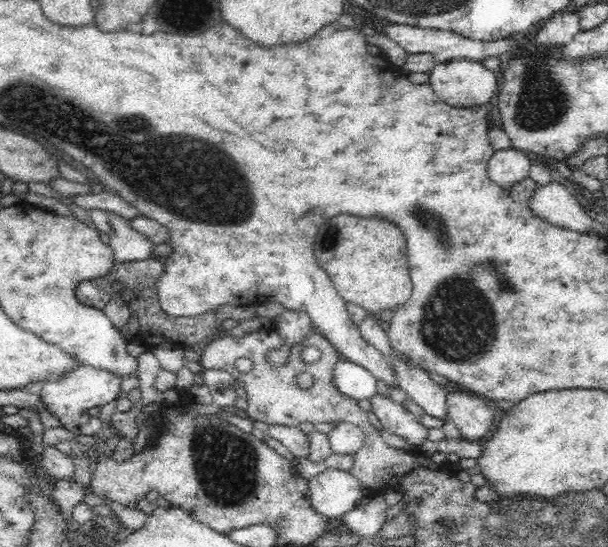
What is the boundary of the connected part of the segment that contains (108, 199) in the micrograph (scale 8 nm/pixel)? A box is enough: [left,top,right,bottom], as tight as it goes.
[72,190,140,220]

